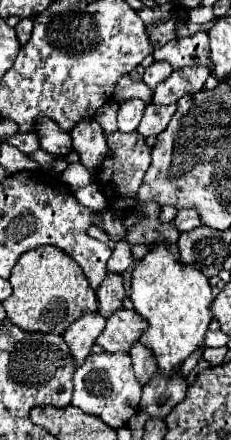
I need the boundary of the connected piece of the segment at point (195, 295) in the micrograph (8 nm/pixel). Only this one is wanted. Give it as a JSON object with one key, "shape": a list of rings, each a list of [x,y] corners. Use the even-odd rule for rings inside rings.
{"shape":[[[152,243],[150,251],[136,263],[132,271],[130,299],[134,311],[146,319],[148,329],[140,335],[144,347],[152,349],[158,359],[158,369],[170,375],[182,361],[204,343],[204,335],[210,325],[210,303],[214,301],[208,277],[194,265],[180,261],[176,243]]]}

